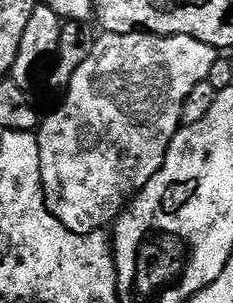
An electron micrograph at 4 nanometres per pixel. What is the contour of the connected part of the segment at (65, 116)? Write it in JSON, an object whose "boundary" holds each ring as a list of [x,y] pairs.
{"boundary":[[[107,33],[96,40],[89,59],[77,67],[65,90],[67,98],[64,99],[63,106],[56,113],[51,113],[48,117],[46,114],[42,118],[37,136],[41,151],[43,199],[47,210],[69,231],[94,233],[106,230],[123,212],[131,198],[157,173],[163,165],[169,143],[181,128],[181,107],[185,103],[185,95],[189,95],[197,83],[207,80],[209,69],[217,56],[217,50],[212,45],[185,35],[165,37],[165,43],[159,45],[159,51],[163,49],[171,67],[171,73],[165,75],[169,75],[171,83],[175,83],[169,95],[127,95],[127,89],[101,89],[91,91],[89,95],[89,81],[95,81],[97,75],[115,71],[129,55],[129,33]]]}

